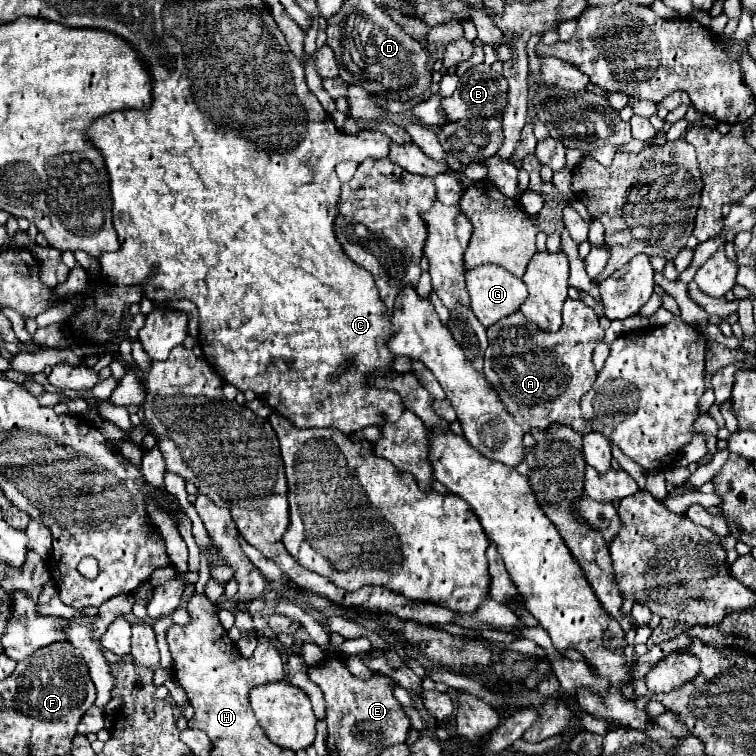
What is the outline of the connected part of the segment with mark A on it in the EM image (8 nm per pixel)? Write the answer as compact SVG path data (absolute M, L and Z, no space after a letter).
M566 299L564 309L562 309L564 323L560 331L556 333L546 333L538 327L526 325L510 325L510 321L500 321L488 329L488 351L484 355L484 375L486 381L490 381L492 389L498 393L500 401L506 405L508 413L514 417L516 423L524 425L528 423L532 429L546 429L550 423L566 423L580 431L582 435L590 433L588 421L580 415L580 397L592 389L594 379L596 379L596 369L592 363L592 351L596 343L604 337L604 331L598 325L598 315L594 313L592 307L588 307L584 301L576 299Z

